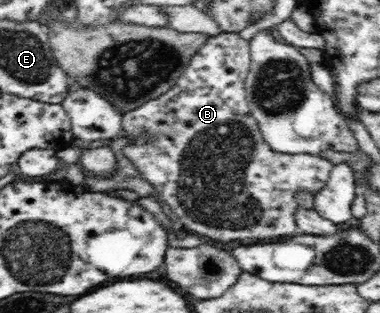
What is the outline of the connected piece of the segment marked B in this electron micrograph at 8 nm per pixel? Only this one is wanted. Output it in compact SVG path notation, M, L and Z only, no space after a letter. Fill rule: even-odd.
M222 31L218 36L209 37L197 50L177 82L165 94L122 116L122 129L127 132L129 140L141 136L141 130L148 137L143 146L125 145L122 148L124 155L156 188L172 218L179 219L187 231L212 241L293 237L297 234L293 214L299 207L295 203L295 194L299 190L311 194L321 190L334 167L319 155L283 154L265 142L246 99L250 62L249 42L240 38L238 33Z

